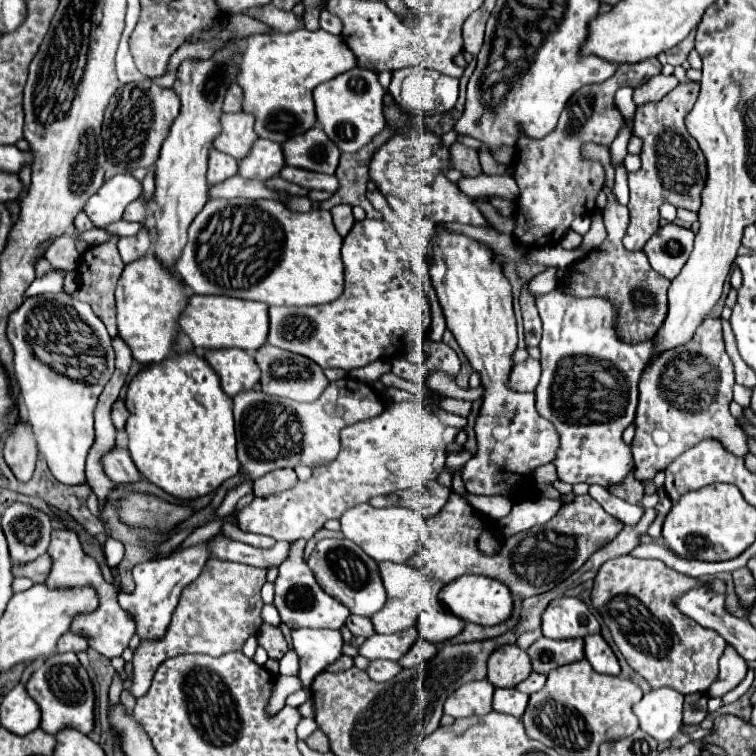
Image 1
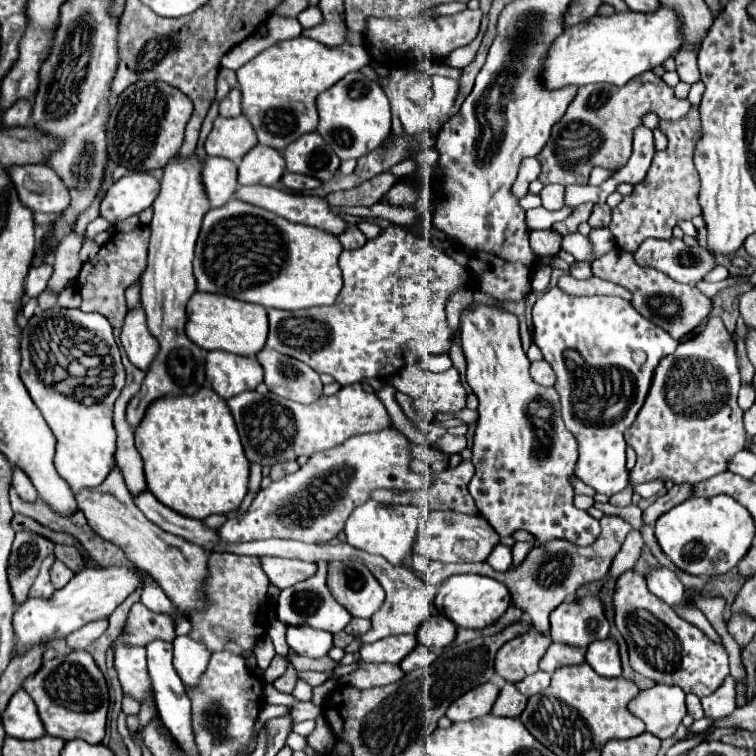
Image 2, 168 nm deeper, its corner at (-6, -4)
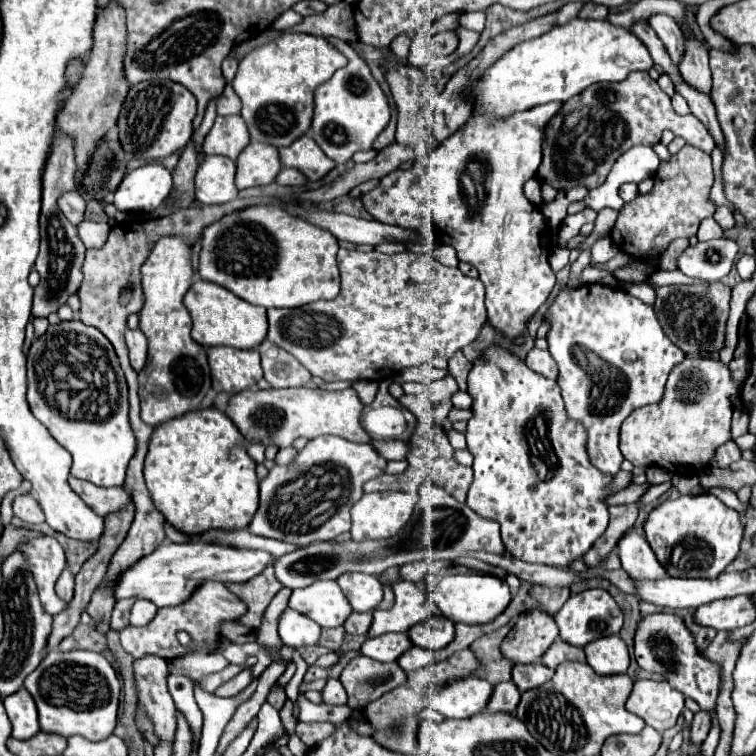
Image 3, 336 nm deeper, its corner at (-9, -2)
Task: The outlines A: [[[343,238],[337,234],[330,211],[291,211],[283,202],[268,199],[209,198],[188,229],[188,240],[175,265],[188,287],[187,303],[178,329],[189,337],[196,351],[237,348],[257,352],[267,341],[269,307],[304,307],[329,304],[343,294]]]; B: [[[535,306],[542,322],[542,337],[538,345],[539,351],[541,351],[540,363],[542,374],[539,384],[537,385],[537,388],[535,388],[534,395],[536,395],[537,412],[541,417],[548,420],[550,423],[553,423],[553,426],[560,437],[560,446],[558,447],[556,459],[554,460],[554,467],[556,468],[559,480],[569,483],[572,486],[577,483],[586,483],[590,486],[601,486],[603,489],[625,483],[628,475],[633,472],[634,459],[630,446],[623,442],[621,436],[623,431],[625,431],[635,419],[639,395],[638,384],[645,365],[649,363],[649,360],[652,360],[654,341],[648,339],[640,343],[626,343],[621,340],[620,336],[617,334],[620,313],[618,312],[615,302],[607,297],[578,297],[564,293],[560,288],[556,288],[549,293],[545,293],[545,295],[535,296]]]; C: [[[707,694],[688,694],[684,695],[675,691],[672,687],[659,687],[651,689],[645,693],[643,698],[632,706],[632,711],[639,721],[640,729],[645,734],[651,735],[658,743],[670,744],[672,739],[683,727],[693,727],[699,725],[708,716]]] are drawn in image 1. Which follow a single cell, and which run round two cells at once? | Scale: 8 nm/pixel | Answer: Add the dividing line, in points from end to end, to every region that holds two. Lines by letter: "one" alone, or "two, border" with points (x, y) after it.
A: two, border (189, 293), (224, 294), (226, 296), (261, 301), (267, 306)
B: one
C: two, border (684, 696), (681, 717), (683, 726)

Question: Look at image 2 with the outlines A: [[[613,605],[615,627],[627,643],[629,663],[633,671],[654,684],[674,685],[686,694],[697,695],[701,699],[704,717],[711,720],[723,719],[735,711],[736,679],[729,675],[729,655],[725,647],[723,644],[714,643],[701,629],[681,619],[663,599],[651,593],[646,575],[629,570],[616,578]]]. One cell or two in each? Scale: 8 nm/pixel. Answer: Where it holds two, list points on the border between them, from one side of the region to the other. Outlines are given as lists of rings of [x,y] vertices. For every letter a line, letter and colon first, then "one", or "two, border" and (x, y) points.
A: two, border (729, 675), (715, 690), (701, 699)

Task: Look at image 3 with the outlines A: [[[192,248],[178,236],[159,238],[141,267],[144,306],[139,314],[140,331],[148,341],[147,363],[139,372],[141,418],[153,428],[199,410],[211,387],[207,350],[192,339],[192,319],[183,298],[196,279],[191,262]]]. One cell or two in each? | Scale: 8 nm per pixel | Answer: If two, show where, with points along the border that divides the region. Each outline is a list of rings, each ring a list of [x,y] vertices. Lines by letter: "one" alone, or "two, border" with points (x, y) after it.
A: one

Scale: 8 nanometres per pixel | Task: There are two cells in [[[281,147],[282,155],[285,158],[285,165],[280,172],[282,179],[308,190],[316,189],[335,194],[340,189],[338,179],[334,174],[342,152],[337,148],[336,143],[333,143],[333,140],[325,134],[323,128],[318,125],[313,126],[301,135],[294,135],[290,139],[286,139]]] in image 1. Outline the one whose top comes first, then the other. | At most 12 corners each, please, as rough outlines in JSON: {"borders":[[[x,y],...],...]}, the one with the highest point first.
{"borders":[[[318,125],[286,139],[285,165],[335,174],[342,154]],[[284,165],[280,177],[308,190],[335,194],[340,189],[334,174]]]}

